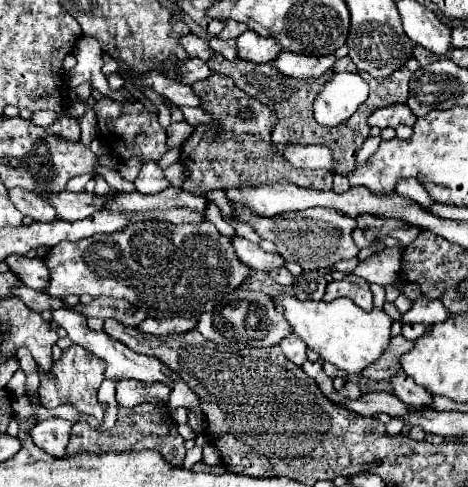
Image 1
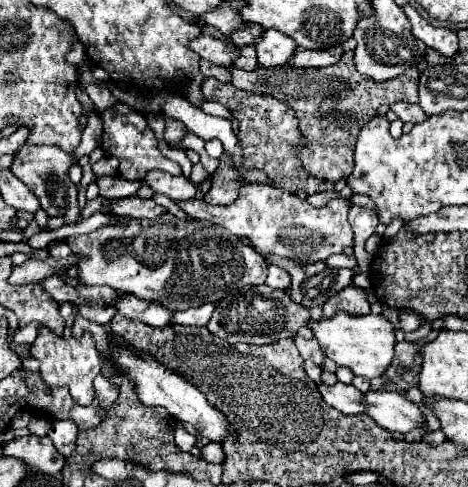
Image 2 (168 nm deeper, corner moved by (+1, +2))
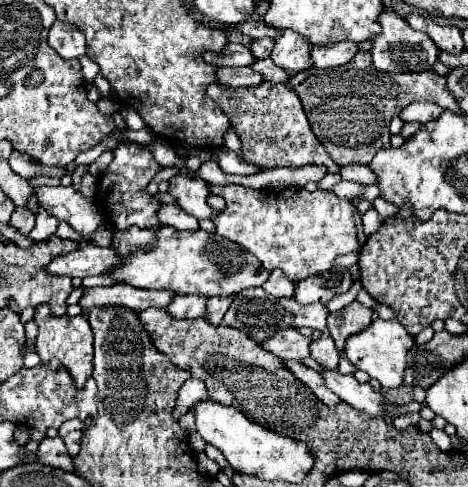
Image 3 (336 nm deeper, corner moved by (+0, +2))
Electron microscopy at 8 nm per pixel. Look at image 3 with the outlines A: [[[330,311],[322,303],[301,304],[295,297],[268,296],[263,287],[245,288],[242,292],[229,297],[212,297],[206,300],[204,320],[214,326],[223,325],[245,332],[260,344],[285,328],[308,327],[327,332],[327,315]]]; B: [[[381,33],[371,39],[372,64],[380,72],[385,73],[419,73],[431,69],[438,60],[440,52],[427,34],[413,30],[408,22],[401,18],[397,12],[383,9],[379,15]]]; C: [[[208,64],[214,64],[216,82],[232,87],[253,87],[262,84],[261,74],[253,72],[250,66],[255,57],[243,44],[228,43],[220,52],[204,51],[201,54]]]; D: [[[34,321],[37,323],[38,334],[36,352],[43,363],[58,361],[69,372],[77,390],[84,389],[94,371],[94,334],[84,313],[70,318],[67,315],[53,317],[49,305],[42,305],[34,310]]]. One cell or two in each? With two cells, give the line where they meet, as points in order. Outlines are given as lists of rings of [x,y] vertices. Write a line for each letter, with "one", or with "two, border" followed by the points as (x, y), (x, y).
A: two, border (232, 297), (219, 322), (220, 324)
B: one
C: two, border (216, 67), (233, 66), (249, 67)
D: one

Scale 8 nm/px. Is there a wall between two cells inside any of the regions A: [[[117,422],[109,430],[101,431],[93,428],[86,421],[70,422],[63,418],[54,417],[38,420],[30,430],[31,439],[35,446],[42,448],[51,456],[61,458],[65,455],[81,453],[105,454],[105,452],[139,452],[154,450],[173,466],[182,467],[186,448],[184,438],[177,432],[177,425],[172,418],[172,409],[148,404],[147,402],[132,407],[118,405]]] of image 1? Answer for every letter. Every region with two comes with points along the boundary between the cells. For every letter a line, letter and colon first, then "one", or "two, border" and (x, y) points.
A: two, border (73, 424), (70, 427), (69, 438), (65, 448), (66, 454)

